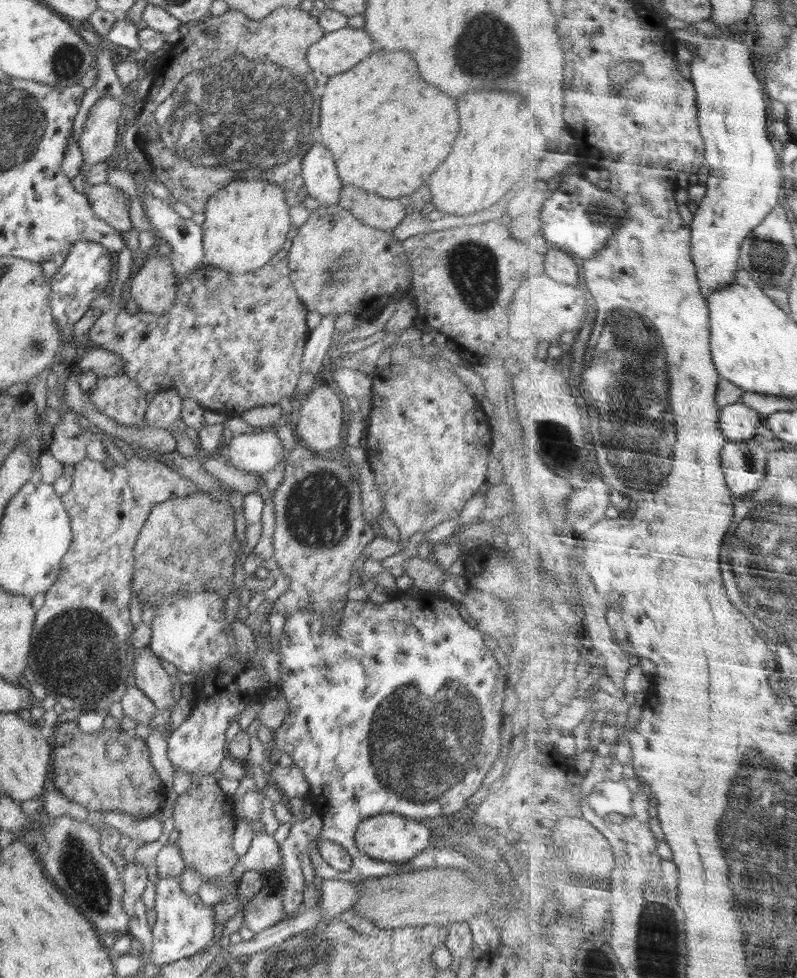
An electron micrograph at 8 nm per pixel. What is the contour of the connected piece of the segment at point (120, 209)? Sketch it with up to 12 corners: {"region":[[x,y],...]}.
{"region":[[107,182],[84,194],[92,212],[120,234],[133,229],[123,192]]}

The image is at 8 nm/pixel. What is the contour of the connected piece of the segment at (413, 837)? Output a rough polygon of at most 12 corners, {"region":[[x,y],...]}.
{"region":[[394,812],[360,821],[358,851],[407,863],[433,829]]}

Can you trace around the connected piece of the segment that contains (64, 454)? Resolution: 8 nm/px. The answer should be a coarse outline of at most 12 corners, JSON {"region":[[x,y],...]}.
{"region":[[61,412],[49,450],[75,465],[90,449],[77,413]]}

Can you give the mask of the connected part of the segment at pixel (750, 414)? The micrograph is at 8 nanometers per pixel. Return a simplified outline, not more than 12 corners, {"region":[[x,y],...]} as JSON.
{"region":[[740,401],[722,410],[728,443],[756,438],[763,414]]}

